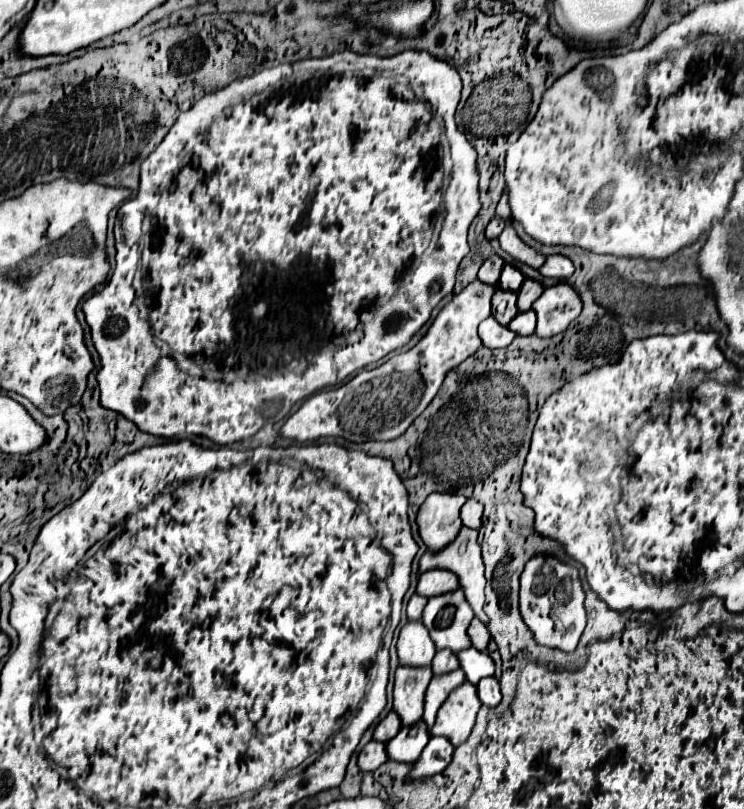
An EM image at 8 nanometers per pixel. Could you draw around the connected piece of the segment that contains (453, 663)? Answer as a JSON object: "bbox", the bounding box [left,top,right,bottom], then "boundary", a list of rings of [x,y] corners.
{"bbox":[431,649,459,673],"boundary":[[[441,649],[441,651],[437,651],[431,667],[433,667],[433,673],[449,673],[459,667],[459,659],[449,649]]]}

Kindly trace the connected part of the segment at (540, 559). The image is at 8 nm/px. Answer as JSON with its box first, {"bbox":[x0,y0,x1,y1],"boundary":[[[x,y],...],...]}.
{"bbox":[521,553,585,651],"boundary":[[[537,553],[527,561],[521,573],[521,615],[525,625],[533,631],[535,641],[545,647],[557,647],[561,651],[575,651],[579,637],[585,629],[585,591],[579,573],[573,565],[565,565],[555,555]]]}

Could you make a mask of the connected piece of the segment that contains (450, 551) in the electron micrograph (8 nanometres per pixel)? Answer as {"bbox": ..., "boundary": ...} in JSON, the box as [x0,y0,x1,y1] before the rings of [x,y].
{"bbox":[419,527,489,625],"boundary":[[[461,527],[459,535],[455,537],[455,541],[451,541],[451,545],[443,547],[441,551],[425,551],[425,555],[421,557],[421,563],[419,563],[419,573],[425,573],[427,569],[451,569],[457,577],[459,577],[459,583],[465,591],[465,597],[471,605],[471,609],[475,611],[475,617],[481,619],[485,625],[489,623],[489,617],[485,615],[483,611],[483,601],[485,601],[485,595],[483,595],[483,589],[485,589],[485,577],[483,577],[483,559],[481,559],[481,547],[477,543],[477,531],[475,529],[469,529],[469,527]]]}

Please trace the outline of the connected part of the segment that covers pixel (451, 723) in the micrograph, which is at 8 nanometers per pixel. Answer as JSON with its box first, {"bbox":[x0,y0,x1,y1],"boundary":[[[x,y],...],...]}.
{"bbox":[431,681,481,747],"boundary":[[[465,681],[459,689],[453,689],[451,697],[447,697],[447,701],[439,707],[431,735],[443,735],[457,747],[469,737],[479,707],[481,701],[477,697],[477,687]]]}

